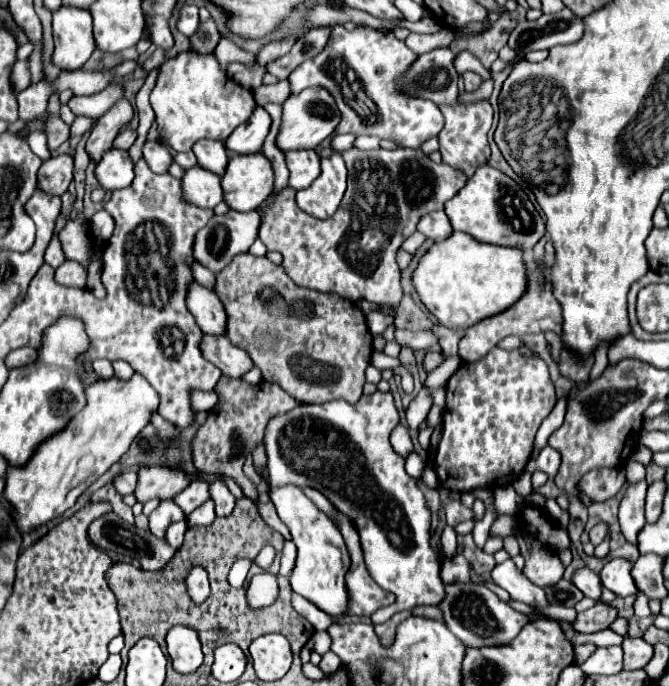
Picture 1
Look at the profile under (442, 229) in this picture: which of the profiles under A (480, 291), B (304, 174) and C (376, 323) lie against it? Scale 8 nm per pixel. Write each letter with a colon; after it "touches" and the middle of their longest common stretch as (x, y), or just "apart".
A: touches (444, 238)
B: apart
C: apart

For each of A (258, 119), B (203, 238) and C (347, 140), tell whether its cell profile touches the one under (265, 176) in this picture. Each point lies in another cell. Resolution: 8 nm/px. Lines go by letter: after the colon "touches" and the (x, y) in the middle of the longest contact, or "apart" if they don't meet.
A: touches (245, 153)
B: touches (247, 211)
C: apart

